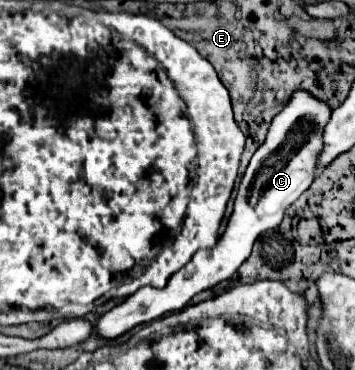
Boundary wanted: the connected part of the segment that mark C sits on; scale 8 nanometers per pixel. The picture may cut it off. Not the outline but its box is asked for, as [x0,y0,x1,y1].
[92,90,330,340]

